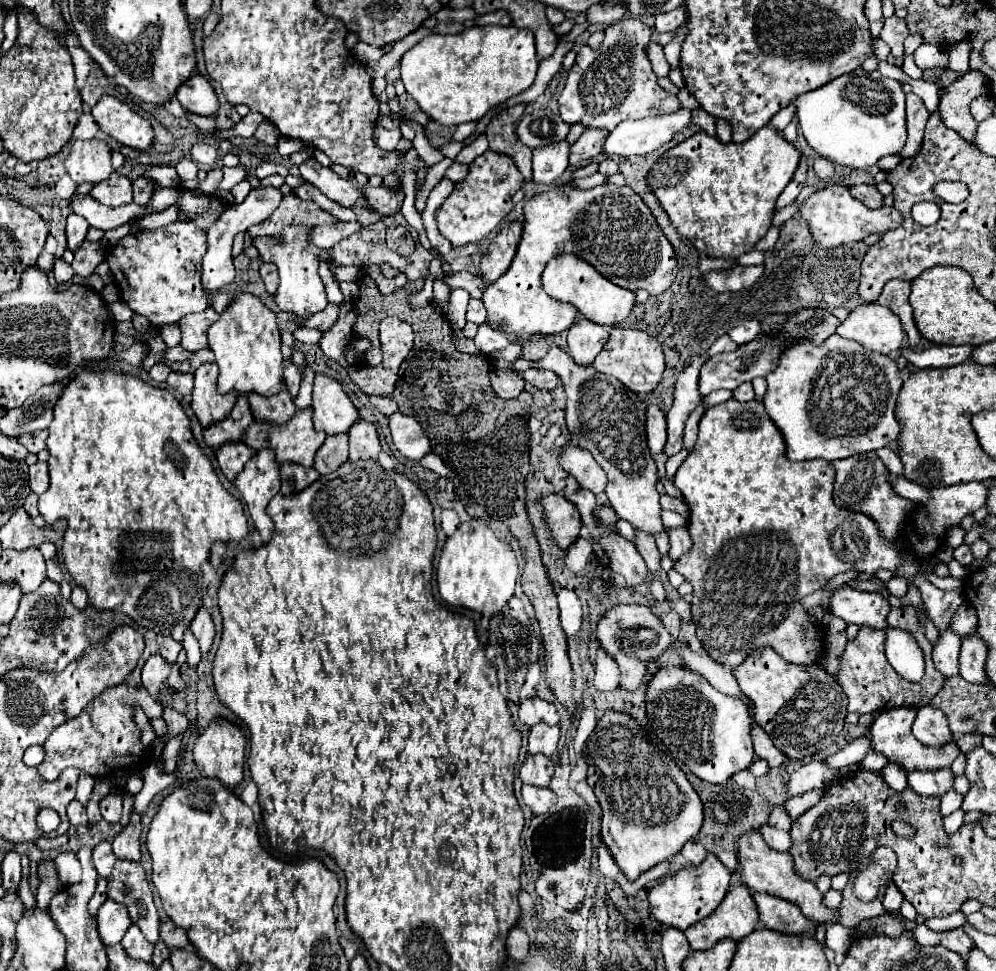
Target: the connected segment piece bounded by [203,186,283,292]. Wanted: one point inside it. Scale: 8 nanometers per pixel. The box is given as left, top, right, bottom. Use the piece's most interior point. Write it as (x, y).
(218, 270)

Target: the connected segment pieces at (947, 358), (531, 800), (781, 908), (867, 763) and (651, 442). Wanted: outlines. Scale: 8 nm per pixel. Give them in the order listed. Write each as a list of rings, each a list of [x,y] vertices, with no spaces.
[[[933,346],[923,352],[913,352],[911,348],[902,348],[901,354],[907,358],[915,368],[943,368],[943,366],[957,366],[971,358],[971,350],[975,346]]]
[[[523,784],[523,802],[531,808],[533,814],[545,814],[557,802],[557,798],[551,788]]]
[[[751,894],[755,900],[755,906],[759,910],[759,922],[771,930],[785,932],[785,934],[815,934],[815,922],[807,920],[799,906],[793,902],[769,896],[769,894]]]
[[[875,752],[867,754],[867,756],[863,758],[863,762],[861,762],[861,768],[873,770],[873,772],[881,772],[885,766],[887,766],[887,758],[883,760],[883,756],[881,756],[881,754],[875,754]]]
[[[649,406],[647,408],[647,446],[653,456],[663,452],[663,446],[667,442],[667,432],[665,432],[665,414],[659,410],[659,406]]]

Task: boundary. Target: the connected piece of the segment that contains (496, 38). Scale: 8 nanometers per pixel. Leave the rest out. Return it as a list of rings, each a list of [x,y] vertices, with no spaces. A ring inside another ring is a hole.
[[[473,26],[459,34],[431,34],[401,58],[401,80],[431,120],[457,126],[479,120],[489,108],[525,92],[537,74],[535,36],[517,26]]]

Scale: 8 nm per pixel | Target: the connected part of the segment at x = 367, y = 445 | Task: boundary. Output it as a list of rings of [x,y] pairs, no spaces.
[[[357,420],[355,426],[349,430],[349,458],[359,460],[359,458],[377,458],[381,450],[379,444],[379,434],[373,422],[369,420]]]

